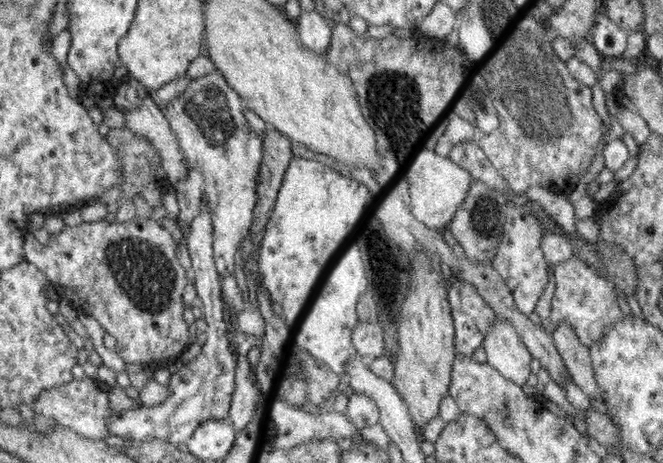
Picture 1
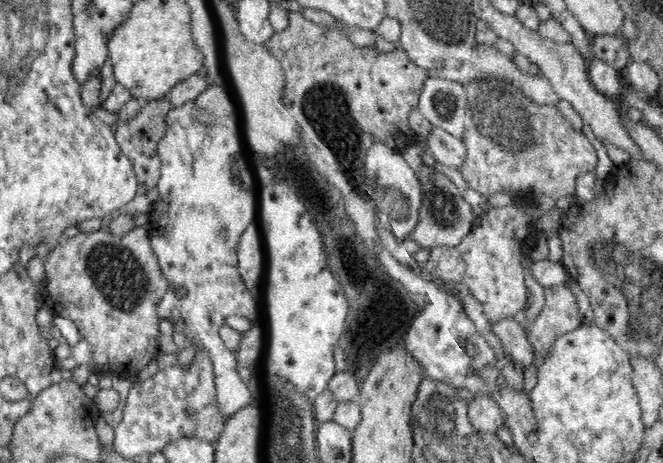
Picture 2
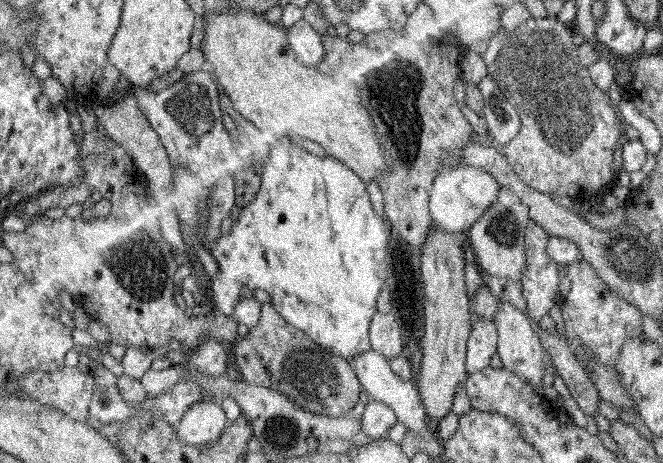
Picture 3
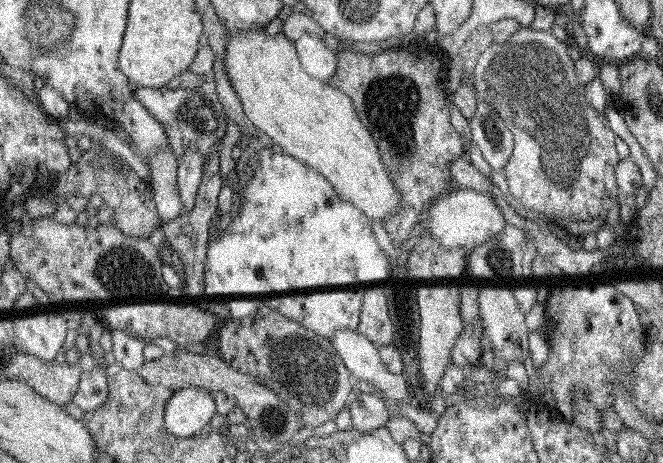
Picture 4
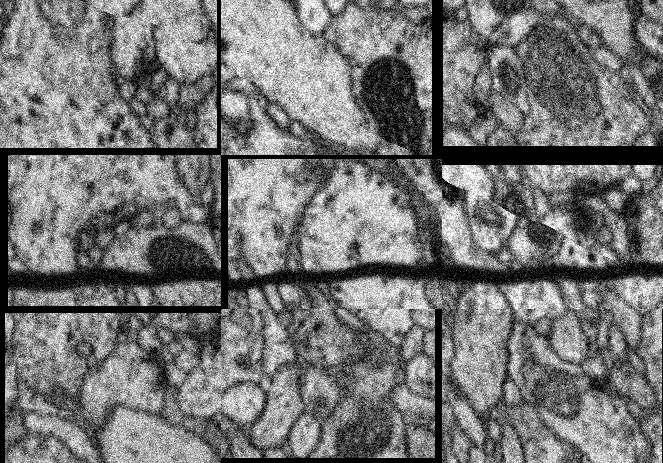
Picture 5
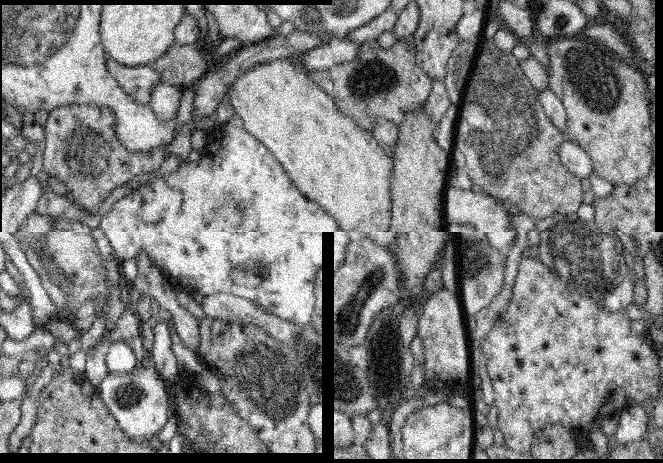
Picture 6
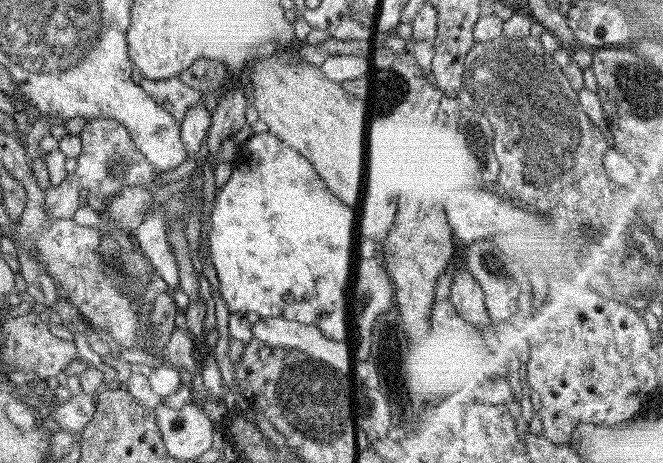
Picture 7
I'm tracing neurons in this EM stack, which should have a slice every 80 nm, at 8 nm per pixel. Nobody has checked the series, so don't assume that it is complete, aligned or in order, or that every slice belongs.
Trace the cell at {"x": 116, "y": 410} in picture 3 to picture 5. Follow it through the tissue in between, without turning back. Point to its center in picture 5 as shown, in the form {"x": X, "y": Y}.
{"x": 230, "y": 351}

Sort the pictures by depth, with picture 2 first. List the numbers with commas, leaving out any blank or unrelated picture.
2, 5, 1, 3, 4, 7, 6

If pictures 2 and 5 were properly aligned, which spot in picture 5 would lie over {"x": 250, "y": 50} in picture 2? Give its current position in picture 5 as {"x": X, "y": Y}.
{"x": 309, "y": 35}

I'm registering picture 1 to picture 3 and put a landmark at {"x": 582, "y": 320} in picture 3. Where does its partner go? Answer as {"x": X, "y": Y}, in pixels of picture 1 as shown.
{"x": 566, "y": 319}

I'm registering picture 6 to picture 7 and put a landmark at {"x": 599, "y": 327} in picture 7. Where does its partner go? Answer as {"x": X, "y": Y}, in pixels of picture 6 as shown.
{"x": 558, "y": 324}

